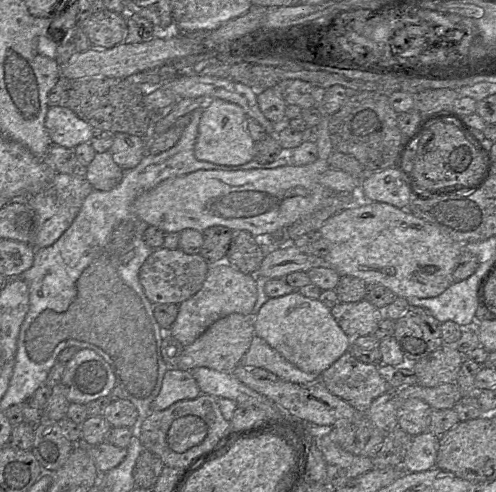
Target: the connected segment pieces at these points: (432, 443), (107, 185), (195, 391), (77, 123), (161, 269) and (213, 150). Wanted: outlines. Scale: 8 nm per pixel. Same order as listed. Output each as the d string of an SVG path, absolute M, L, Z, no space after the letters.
M429 431L414 436L402 462L404 472L422 472L436 467L439 437Z
M110 151L96 153L87 166L86 180L93 190L109 191L113 189L124 176L124 171L113 160Z
M169 368L162 387L151 404L151 411L161 411L181 400L195 399L201 394L197 381L190 371Z
M66 106L49 107L45 128L54 145L69 149L89 143L94 130Z
M158 248L149 255L139 271L144 293L153 304L176 304L191 298L203 285L209 263L200 254L186 254L182 250Z
M209 99L202 110L198 135L194 146L195 157L200 161L218 165L237 166L254 158L254 141L246 128L247 116L243 109L222 99Z

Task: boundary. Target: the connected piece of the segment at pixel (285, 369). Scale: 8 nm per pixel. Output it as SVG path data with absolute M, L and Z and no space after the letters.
M256 335L252 339L250 348L242 357L240 365L265 369L281 380L299 385L310 385L319 380L320 376L298 369L275 351L264 339Z

